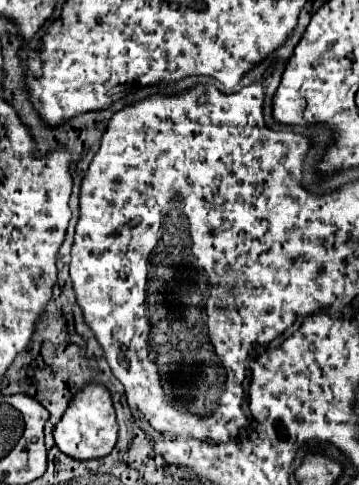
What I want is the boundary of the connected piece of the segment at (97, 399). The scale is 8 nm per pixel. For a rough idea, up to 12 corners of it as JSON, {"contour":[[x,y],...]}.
{"contour":[[87,385],[55,427],[73,459],[107,457],[117,441],[109,391]]}

